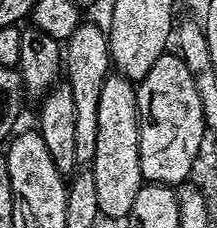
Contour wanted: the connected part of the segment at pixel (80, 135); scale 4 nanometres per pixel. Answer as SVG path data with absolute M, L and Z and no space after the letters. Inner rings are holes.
M89 21L79 23L76 33L72 33L72 37L64 43L64 81L72 89L72 97L76 101L76 161L79 165L90 165L96 157L100 91L111 73L107 32Z

